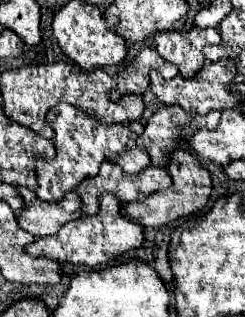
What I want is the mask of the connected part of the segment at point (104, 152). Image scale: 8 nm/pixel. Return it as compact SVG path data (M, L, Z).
M57 103L47 113L49 125L55 129L55 161L37 159L37 197L41 201L59 201L67 191L75 189L85 177L97 175L99 165L103 161L113 161L121 165L129 173L143 171L151 159L145 151L145 147L137 145L137 133L127 129L125 125L113 123L113 125L101 125L95 117L81 113L77 107L71 107L69 103Z

